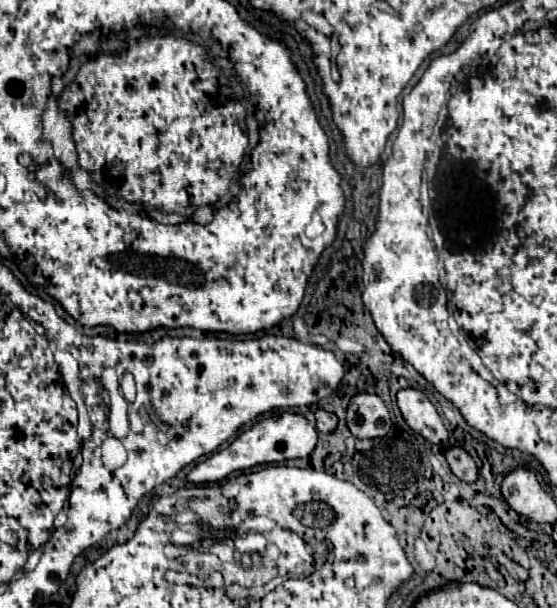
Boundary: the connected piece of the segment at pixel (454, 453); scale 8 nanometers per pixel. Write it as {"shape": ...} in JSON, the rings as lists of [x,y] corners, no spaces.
{"shape":[[[461,447],[449,449],[449,451],[447,451],[447,463],[449,463],[451,471],[453,471],[461,481],[465,481],[465,483],[477,481],[477,475],[479,475],[477,465],[475,465],[473,457],[471,457],[465,449],[461,449]]]}

